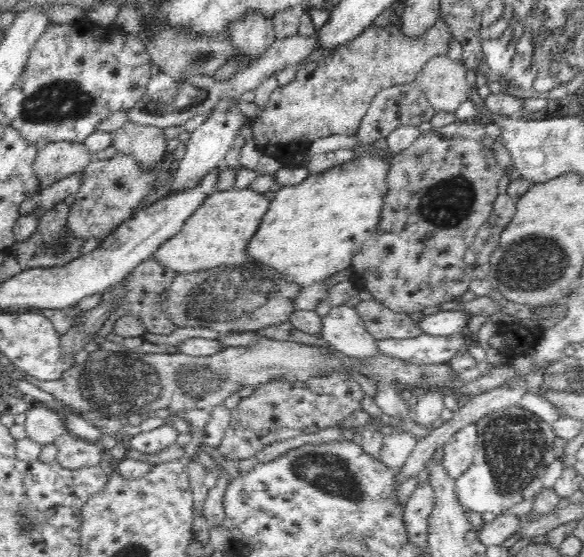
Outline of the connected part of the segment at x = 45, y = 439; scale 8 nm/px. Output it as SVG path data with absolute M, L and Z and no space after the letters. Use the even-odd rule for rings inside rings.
M36 404L27 411L25 419L26 437L40 443L42 447L55 443L55 439L68 431L66 422L58 411Z

